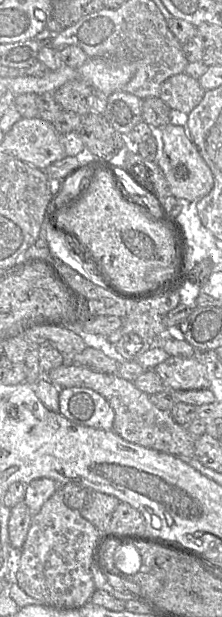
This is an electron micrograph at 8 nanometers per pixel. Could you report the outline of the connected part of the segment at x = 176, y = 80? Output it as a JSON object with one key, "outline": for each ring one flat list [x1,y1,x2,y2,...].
{"outline":[[180,73,166,79,159,92,159,98,171,110,189,114,202,100,205,90,198,80]]}

